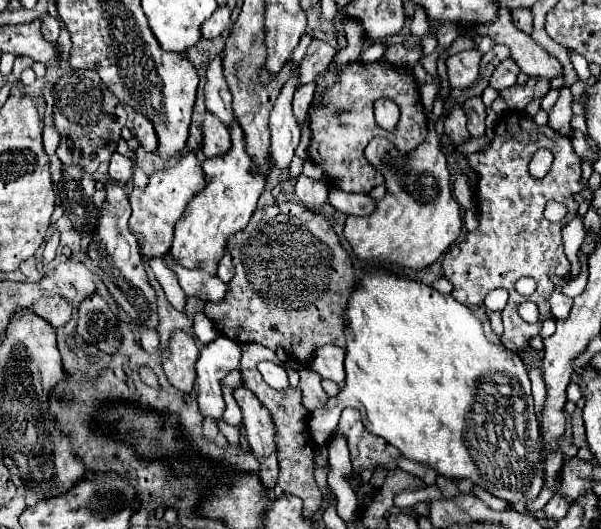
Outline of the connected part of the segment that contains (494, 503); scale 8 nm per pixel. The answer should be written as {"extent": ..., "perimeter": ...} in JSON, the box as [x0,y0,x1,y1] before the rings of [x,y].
{"extent":[474,486,508,512],"perimeter":[[[474,486],[474,494],[478,496],[478,498],[482,498],[492,510],[496,510],[496,512],[504,512],[504,510],[508,510],[508,502],[506,500],[500,500],[500,498],[494,498],[492,494],[488,494],[488,492],[484,492],[484,490],[480,490],[478,486]]]}

